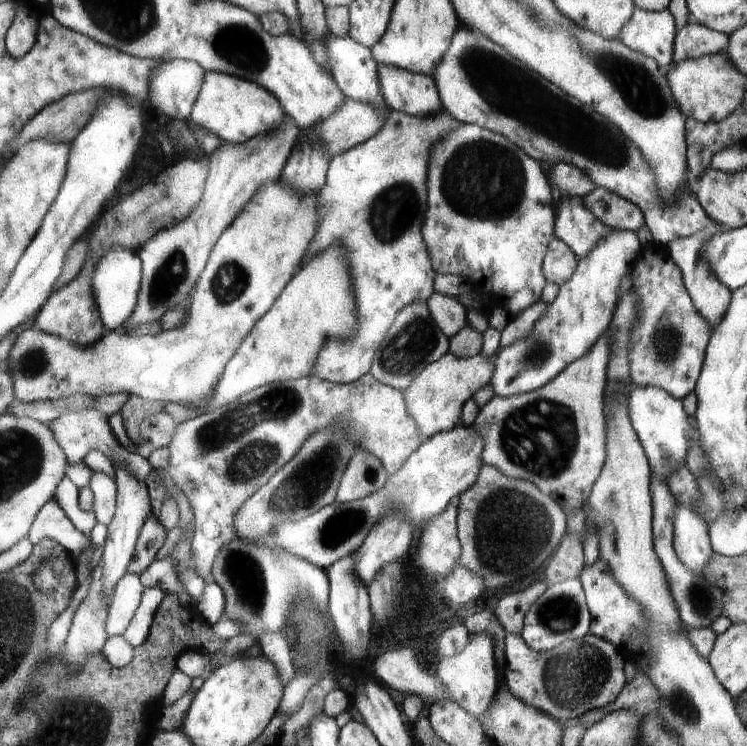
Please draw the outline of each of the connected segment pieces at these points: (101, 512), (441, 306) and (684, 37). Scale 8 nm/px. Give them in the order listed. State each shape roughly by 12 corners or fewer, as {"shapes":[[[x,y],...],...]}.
{"shapes":[[[94,471],[94,512],[106,526],[118,510],[117,478]],[[433,293],[430,314],[448,337],[467,323],[456,297]],[[690,19],[679,31],[672,62],[725,53],[727,34]]]}

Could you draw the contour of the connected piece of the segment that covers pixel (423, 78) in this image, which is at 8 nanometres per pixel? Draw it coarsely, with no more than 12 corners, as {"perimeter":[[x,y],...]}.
{"perimeter":[[377,62],[391,111],[444,113],[431,75]]}

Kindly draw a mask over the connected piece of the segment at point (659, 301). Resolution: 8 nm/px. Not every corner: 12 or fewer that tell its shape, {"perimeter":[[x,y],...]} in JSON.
{"perimeter":[[666,245],[641,247],[630,274],[639,318],[633,386],[682,400],[714,327]]}

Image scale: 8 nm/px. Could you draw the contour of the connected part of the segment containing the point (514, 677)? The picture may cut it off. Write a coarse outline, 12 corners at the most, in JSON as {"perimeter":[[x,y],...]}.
{"perimeter":[[590,632],[506,635],[509,693],[562,724],[612,704],[624,658]]}

